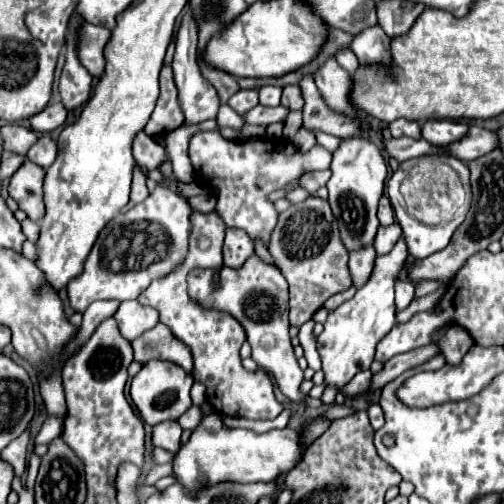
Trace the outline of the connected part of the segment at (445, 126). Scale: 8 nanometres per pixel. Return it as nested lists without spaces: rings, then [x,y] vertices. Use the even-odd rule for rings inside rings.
[[[426,121],[422,125],[422,137],[432,143],[432,145],[448,145],[460,137],[464,137],[464,133],[468,131],[466,123],[456,123],[456,121]]]

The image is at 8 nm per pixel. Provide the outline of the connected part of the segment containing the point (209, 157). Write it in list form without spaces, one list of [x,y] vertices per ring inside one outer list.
[[[206,131],[196,133],[190,139],[190,161],[194,167],[196,181],[202,185],[202,179],[206,187],[216,191],[216,213],[220,219],[224,219],[226,227],[242,229],[248,233],[252,241],[262,241],[266,247],[270,243],[272,227],[276,227],[276,207],[270,203],[268,195],[290,181],[298,179],[304,173],[310,173],[312,169],[328,169],[332,153],[326,151],[322,145],[312,147],[308,153],[302,153],[294,147],[292,141],[280,137],[270,139],[262,137],[256,141],[236,139],[230,141],[222,137],[218,131]]]

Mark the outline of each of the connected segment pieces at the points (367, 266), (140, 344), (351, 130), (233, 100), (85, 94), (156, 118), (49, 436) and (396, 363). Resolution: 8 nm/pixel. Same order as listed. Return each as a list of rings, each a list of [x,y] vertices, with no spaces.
[[[364,247],[360,251],[350,253],[348,269],[350,269],[350,275],[352,275],[352,287],[360,289],[368,281],[372,267],[374,267],[374,259],[376,259],[374,247]]]
[[[158,323],[154,329],[146,331],[138,339],[134,339],[132,347],[134,347],[134,361],[138,363],[146,363],[150,359],[164,359],[184,367],[188,373],[194,371],[190,347],[184,345],[180,339],[176,339],[172,331],[162,323]]]
[[[304,75],[298,85],[300,85],[302,97],[306,101],[306,105],[302,109],[306,129],[324,131],[324,133],[336,135],[340,139],[364,135],[364,131],[360,131],[360,127],[356,127],[356,123],[352,123],[352,119],[344,119],[344,115],[336,115],[336,111],[328,111],[328,105],[324,103],[312,75]]]
[[[246,89],[246,91],[238,91],[228,99],[228,105],[238,113],[244,115],[246,111],[250,111],[252,107],[258,105],[258,91],[256,89]]]
[[[68,35],[66,39],[68,39],[68,55],[66,55],[66,65],[60,77],[60,99],[66,109],[76,109],[84,105],[90,97],[92,75],[80,65],[72,35]]]
[[[164,65],[160,97],[156,101],[156,109],[154,109],[150,121],[143,129],[146,135],[154,137],[160,133],[168,133],[184,123],[184,115],[182,115],[182,109],[178,105],[176,95],[178,95],[178,91],[176,91],[176,85],[172,79],[172,67]]]
[[[48,417],[40,429],[40,433],[34,437],[34,445],[38,443],[50,443],[52,439],[60,437],[62,433],[62,419],[60,417]]]
[[[426,345],[422,349],[416,349],[416,351],[408,351],[404,355],[396,355],[392,359],[388,359],[388,363],[384,363],[384,367],[372,375],[372,381],[370,381],[370,389],[368,393],[376,391],[376,389],[382,389],[388,381],[396,379],[400,373],[404,373],[406,369],[412,369],[416,365],[422,365],[424,361],[428,361],[432,355],[438,355],[440,349],[438,345]]]

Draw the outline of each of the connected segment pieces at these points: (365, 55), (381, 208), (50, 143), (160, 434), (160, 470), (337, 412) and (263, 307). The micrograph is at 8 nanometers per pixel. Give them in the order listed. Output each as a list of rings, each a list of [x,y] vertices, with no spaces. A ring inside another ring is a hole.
[[[368,27],[360,35],[352,37],[350,49],[356,53],[362,65],[388,65],[390,63],[390,39],[382,27]]]
[[[384,195],[380,199],[380,205],[378,205],[378,219],[380,219],[380,225],[392,225],[396,219],[394,219],[394,207],[390,205],[390,199]]]
[[[48,135],[40,137],[40,139],[30,147],[30,151],[28,151],[28,159],[30,159],[32,163],[38,163],[38,165],[44,167],[44,169],[48,169],[48,167],[54,163],[56,155],[58,155],[58,145],[56,145],[56,141],[54,141],[52,137],[48,137]]]
[[[164,421],[154,425],[152,431],[154,447],[162,447],[170,453],[176,453],[180,449],[180,437],[182,437],[182,427],[178,425],[178,421]]]
[[[166,463],[153,467],[145,476],[145,482],[154,485],[159,479],[172,474],[172,463]]]
[[[340,405],[340,407],[326,407],[324,409],[324,415],[328,415],[330,419],[342,419],[342,417],[348,417],[352,415],[354,409],[352,407],[346,407],[346,405]]]
[[[252,255],[240,269],[222,267],[218,273],[218,287],[214,281],[214,271],[192,271],[188,275],[188,295],[208,309],[228,311],[232,317],[236,317],[246,329],[252,359],[258,363],[258,367],[274,375],[280,391],[290,401],[304,405],[304,393],[300,391],[304,373],[298,367],[288,335],[288,283],[276,267],[266,265],[258,255]]]

